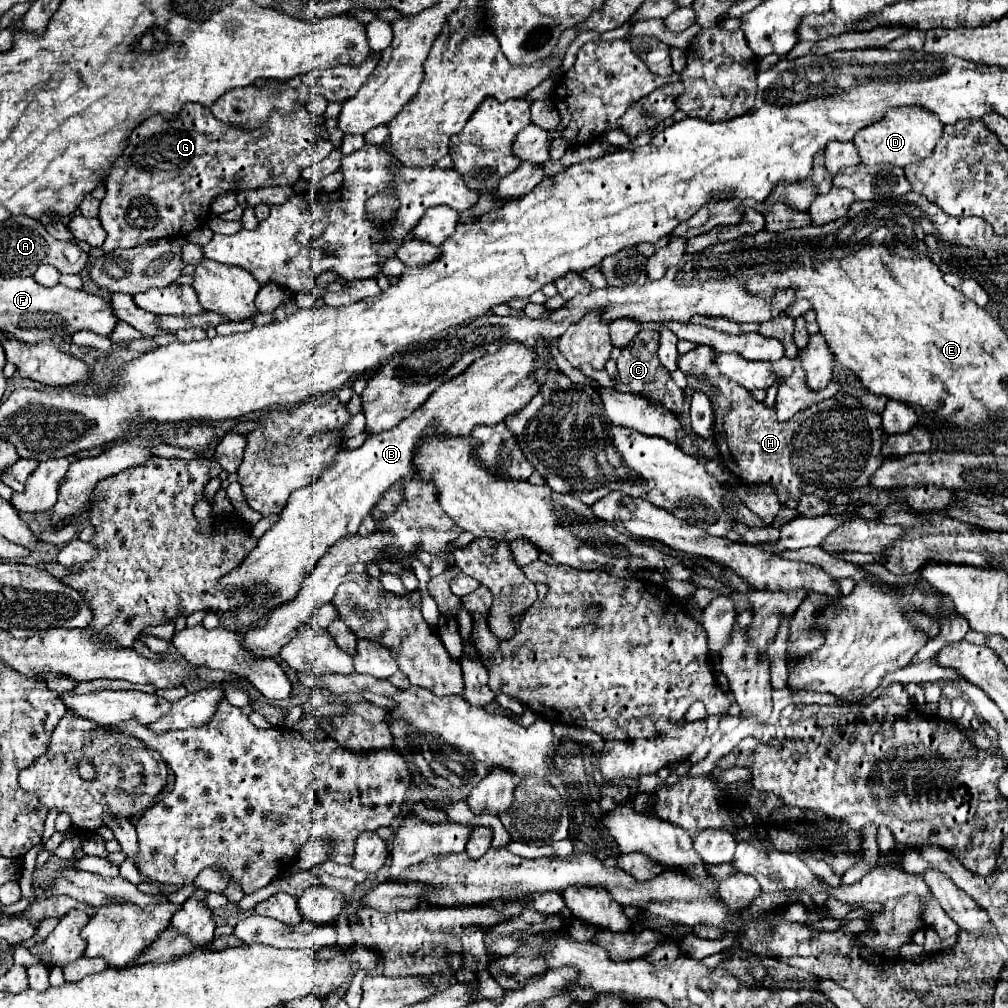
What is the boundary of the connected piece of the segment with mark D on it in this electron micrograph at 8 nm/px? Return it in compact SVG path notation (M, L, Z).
M900 106L900 108L890 108L880 122L862 128L854 136L852 142L858 148L864 164L868 164L868 166L894 164L894 166L904 168L908 164L916 164L932 154L938 140L942 138L942 128L944 128L944 124L932 112L928 112L920 106Z

